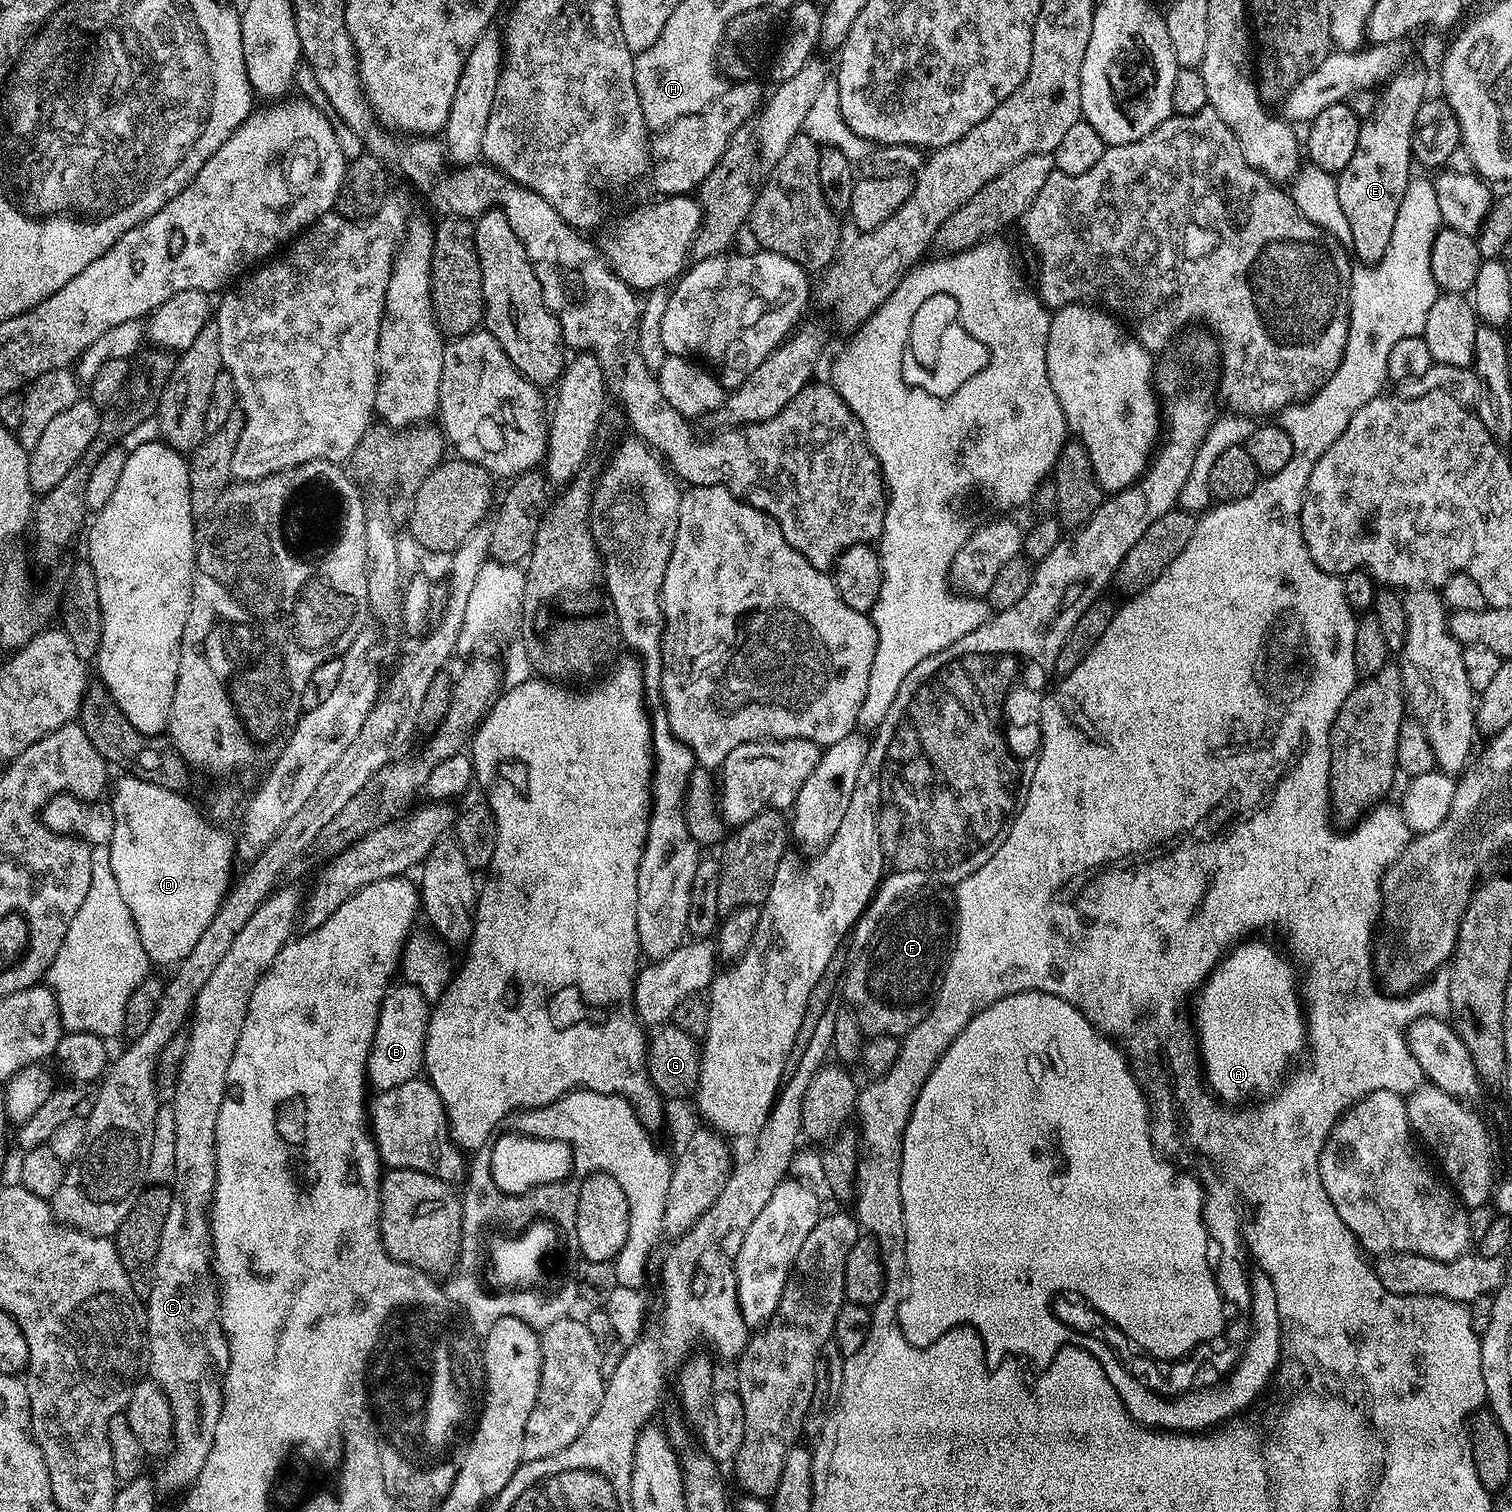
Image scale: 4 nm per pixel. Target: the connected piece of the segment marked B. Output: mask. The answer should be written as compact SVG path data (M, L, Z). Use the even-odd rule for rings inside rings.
M403 982L389 987L380 1003L376 1033L368 1051L366 1080L371 1087L373 1084L376 1092L394 1090L394 1086L402 1086L402 1082L410 1082L421 1075L429 1015L430 1001L422 998L417 988Z

